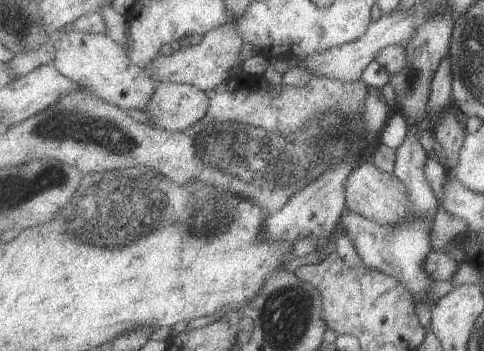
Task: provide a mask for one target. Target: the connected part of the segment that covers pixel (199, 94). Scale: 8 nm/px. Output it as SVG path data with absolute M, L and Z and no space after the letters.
M190 83L159 85L145 112L156 128L171 132L192 128L206 118L212 98L207 90Z

